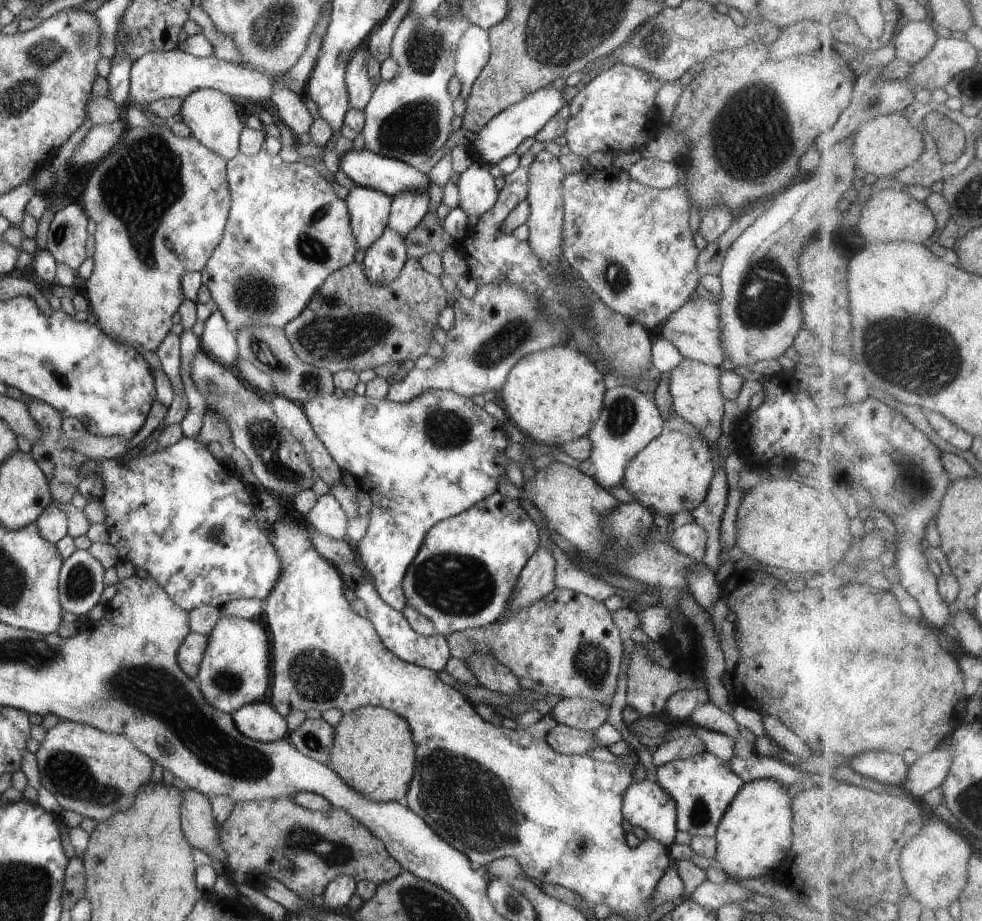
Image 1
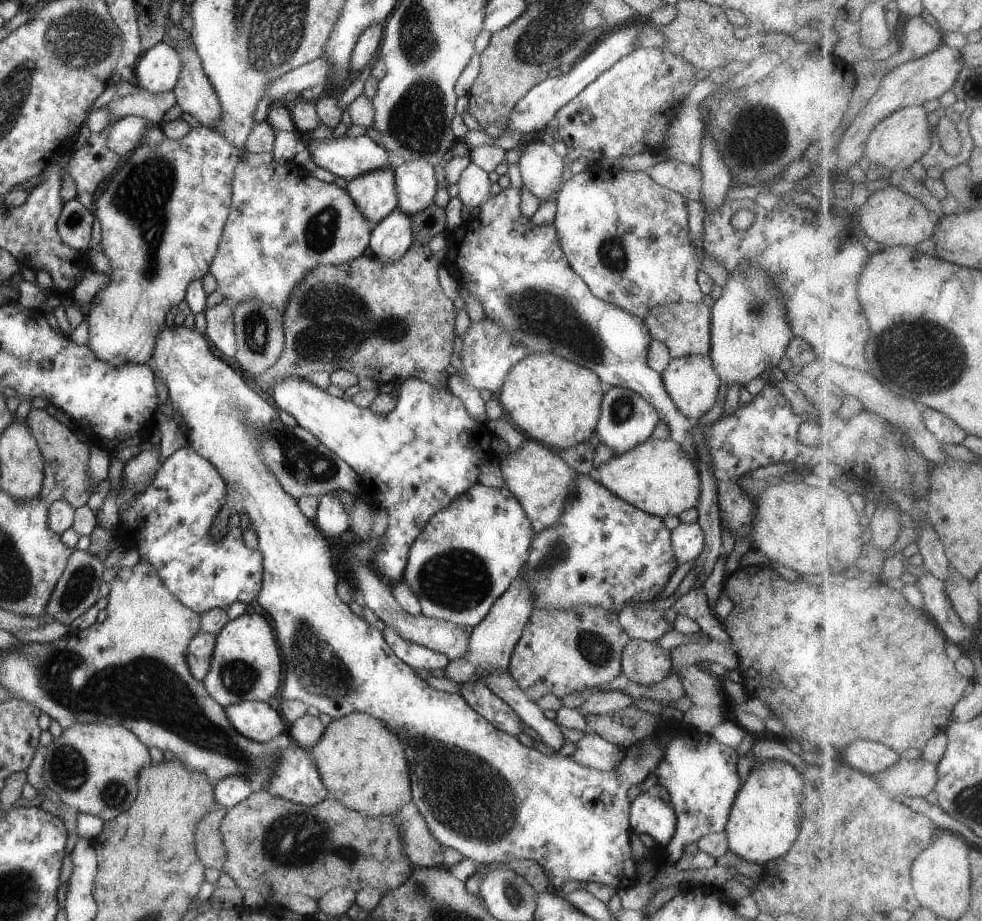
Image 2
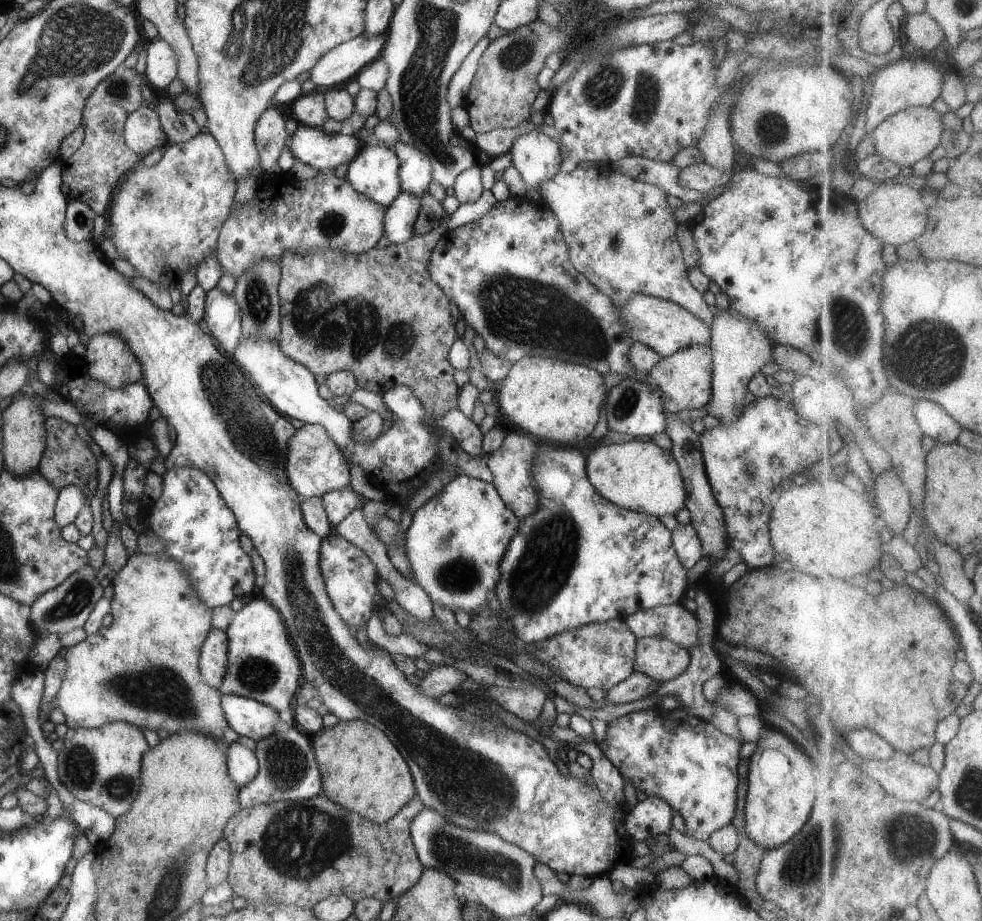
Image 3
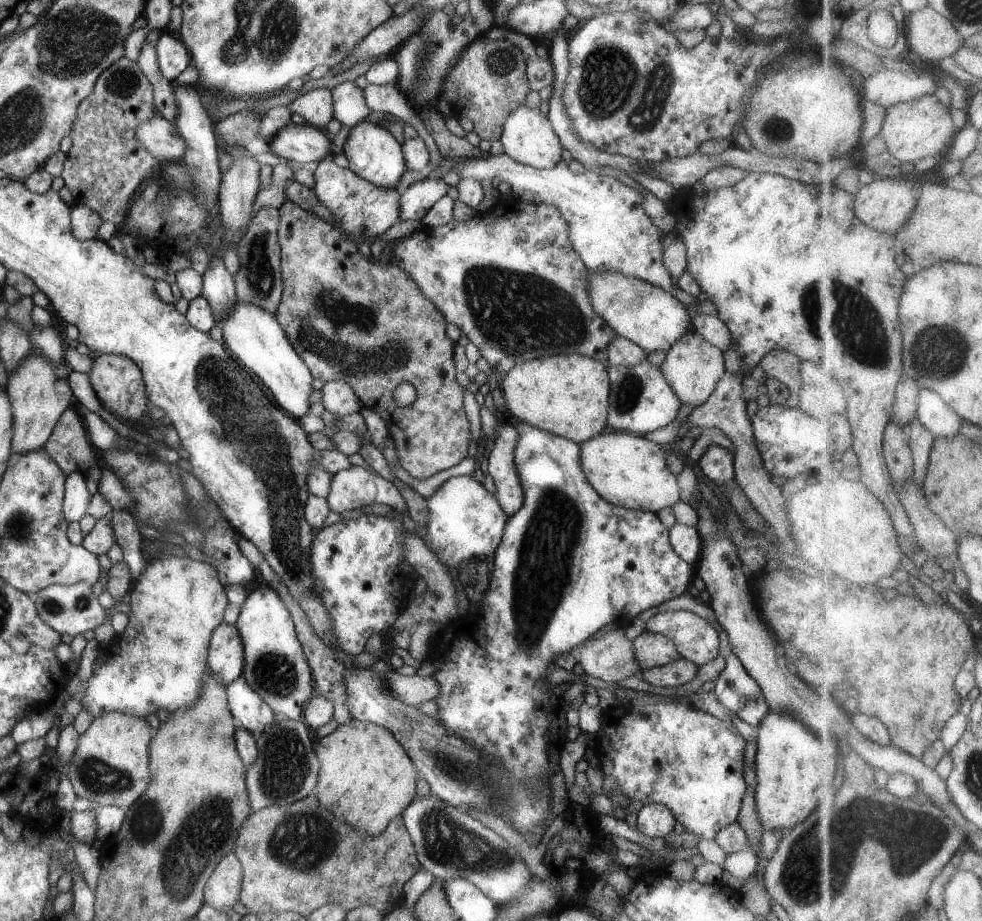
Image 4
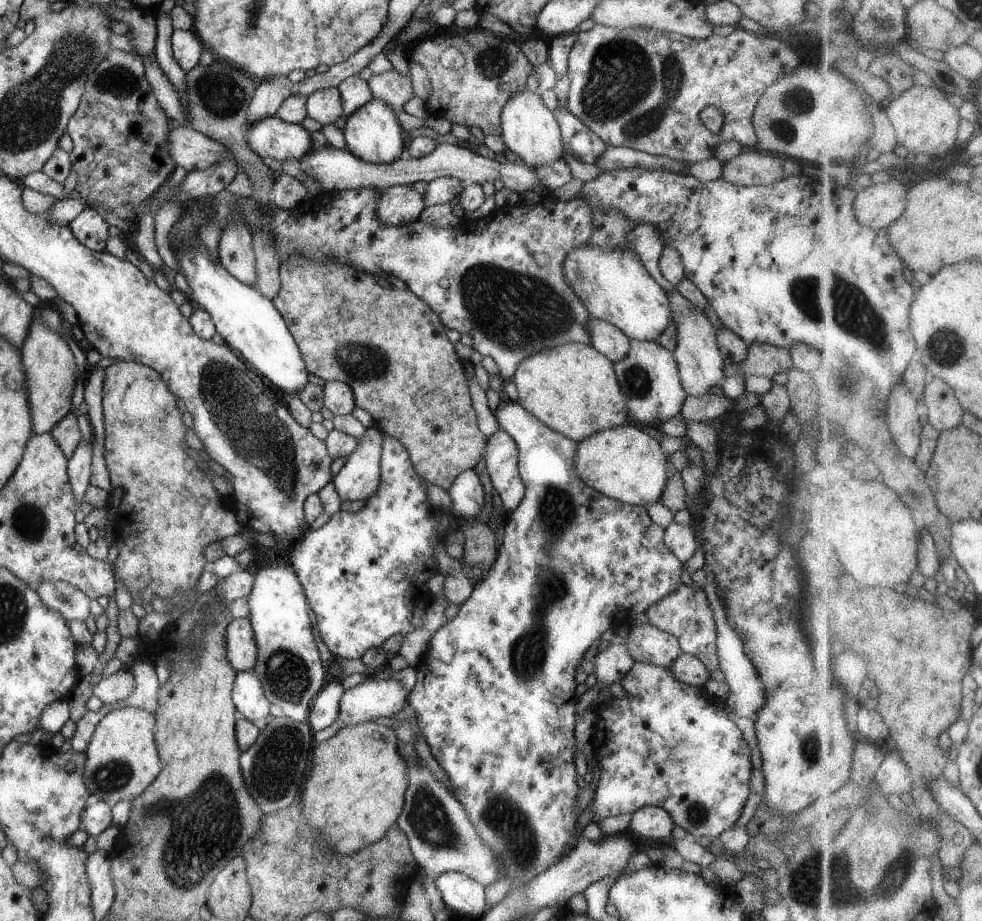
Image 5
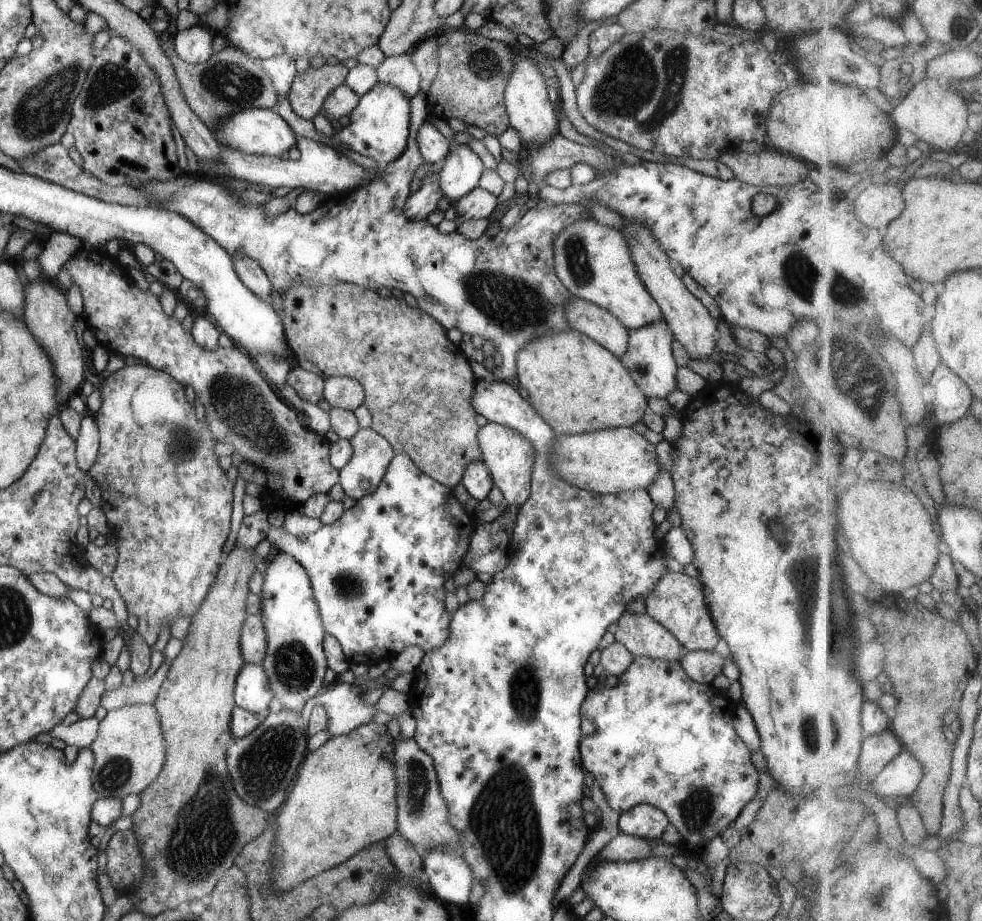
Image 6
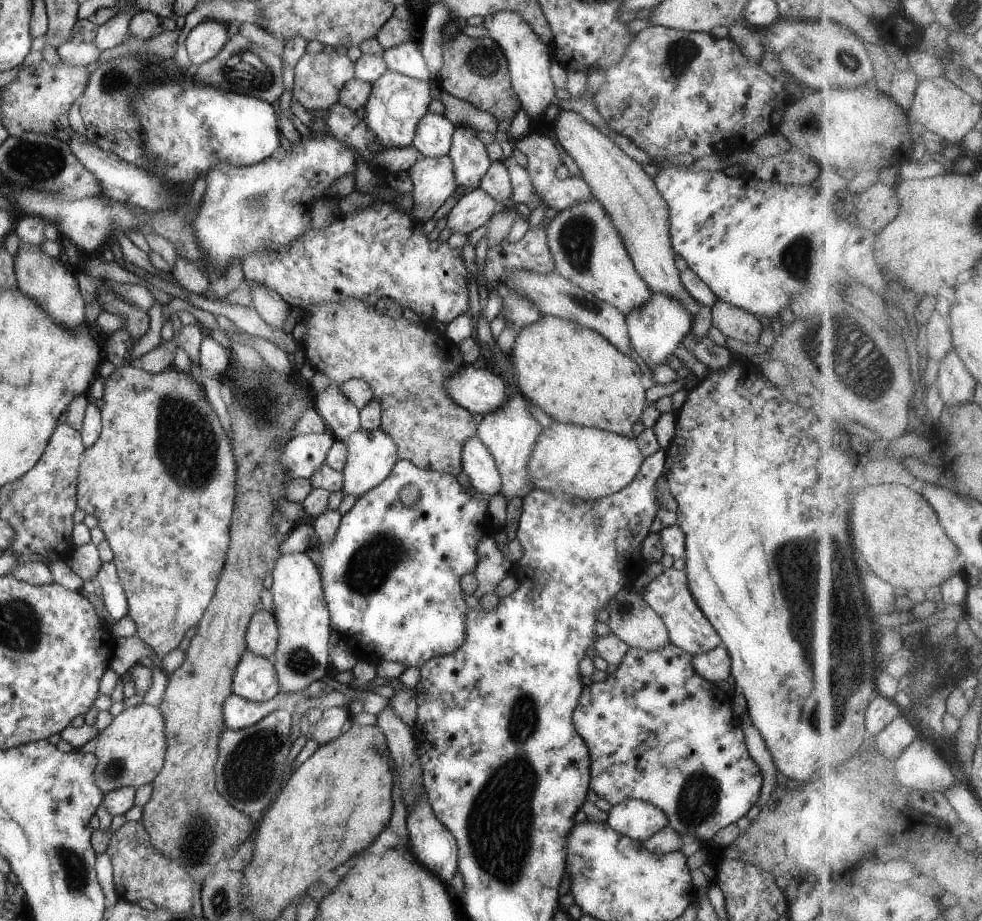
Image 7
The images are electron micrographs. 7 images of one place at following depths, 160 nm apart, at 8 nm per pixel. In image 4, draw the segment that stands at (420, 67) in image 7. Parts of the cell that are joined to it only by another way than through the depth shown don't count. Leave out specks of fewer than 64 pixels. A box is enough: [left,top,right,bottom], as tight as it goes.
[362,83,442,178]

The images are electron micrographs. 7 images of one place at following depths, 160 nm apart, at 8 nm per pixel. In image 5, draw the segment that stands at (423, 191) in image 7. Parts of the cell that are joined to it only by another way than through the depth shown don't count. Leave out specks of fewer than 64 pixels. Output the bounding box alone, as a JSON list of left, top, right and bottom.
[376,185,424,225]

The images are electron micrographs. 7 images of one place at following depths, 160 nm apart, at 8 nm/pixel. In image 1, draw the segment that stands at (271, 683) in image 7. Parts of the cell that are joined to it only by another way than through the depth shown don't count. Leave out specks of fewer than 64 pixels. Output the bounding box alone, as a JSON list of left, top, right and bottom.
[231,701,290,743]

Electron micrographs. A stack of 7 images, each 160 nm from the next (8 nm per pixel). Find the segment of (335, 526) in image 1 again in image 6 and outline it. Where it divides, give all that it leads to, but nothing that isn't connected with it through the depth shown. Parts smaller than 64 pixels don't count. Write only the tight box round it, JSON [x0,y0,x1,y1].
[338,427,395,501]

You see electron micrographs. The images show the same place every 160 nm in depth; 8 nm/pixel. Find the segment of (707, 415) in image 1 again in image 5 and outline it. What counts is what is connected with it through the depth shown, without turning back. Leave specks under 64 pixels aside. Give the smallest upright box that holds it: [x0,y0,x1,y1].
[668,289,724,396]

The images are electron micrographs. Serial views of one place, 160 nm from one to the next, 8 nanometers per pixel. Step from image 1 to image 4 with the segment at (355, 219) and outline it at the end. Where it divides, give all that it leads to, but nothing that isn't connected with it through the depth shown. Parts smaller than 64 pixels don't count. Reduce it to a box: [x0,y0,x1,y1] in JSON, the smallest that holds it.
[343,120,407,190]

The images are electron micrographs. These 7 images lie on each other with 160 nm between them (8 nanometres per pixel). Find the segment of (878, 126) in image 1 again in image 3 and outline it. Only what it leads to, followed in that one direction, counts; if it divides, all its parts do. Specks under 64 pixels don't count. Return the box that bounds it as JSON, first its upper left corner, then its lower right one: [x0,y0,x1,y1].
[874,106,945,167]

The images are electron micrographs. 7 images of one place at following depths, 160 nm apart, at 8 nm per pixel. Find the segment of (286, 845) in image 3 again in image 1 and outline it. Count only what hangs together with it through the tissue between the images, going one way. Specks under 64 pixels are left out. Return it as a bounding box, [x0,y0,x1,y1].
[219,796,403,901]

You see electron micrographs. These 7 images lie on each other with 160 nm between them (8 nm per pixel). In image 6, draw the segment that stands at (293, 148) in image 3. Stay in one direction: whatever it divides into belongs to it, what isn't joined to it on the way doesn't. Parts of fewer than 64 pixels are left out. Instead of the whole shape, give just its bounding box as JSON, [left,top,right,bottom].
[216,108,296,157]

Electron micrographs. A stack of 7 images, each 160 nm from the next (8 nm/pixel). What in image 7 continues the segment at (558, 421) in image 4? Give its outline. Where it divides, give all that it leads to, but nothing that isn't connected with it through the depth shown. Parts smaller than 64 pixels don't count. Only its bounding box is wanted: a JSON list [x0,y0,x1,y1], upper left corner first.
[508,315,648,439]

